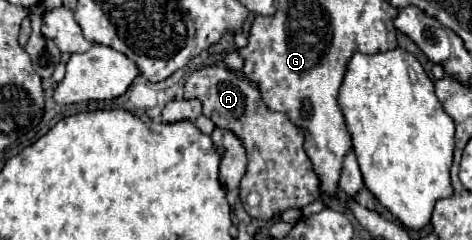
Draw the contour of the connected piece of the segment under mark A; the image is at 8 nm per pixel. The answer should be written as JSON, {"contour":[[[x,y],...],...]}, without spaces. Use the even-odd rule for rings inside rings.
{"contour":[[[218,65],[198,69],[186,77],[184,97],[200,99],[204,115],[208,115],[218,127],[232,129],[242,139],[248,155],[248,169],[240,183],[240,199],[244,201],[248,215],[270,221],[286,209],[302,209],[320,199],[320,181],[302,147],[304,133],[296,129],[284,113],[272,113],[264,105],[258,87],[242,73]],[[250,193],[260,195],[260,203],[256,207],[248,207],[246,203]]]}

